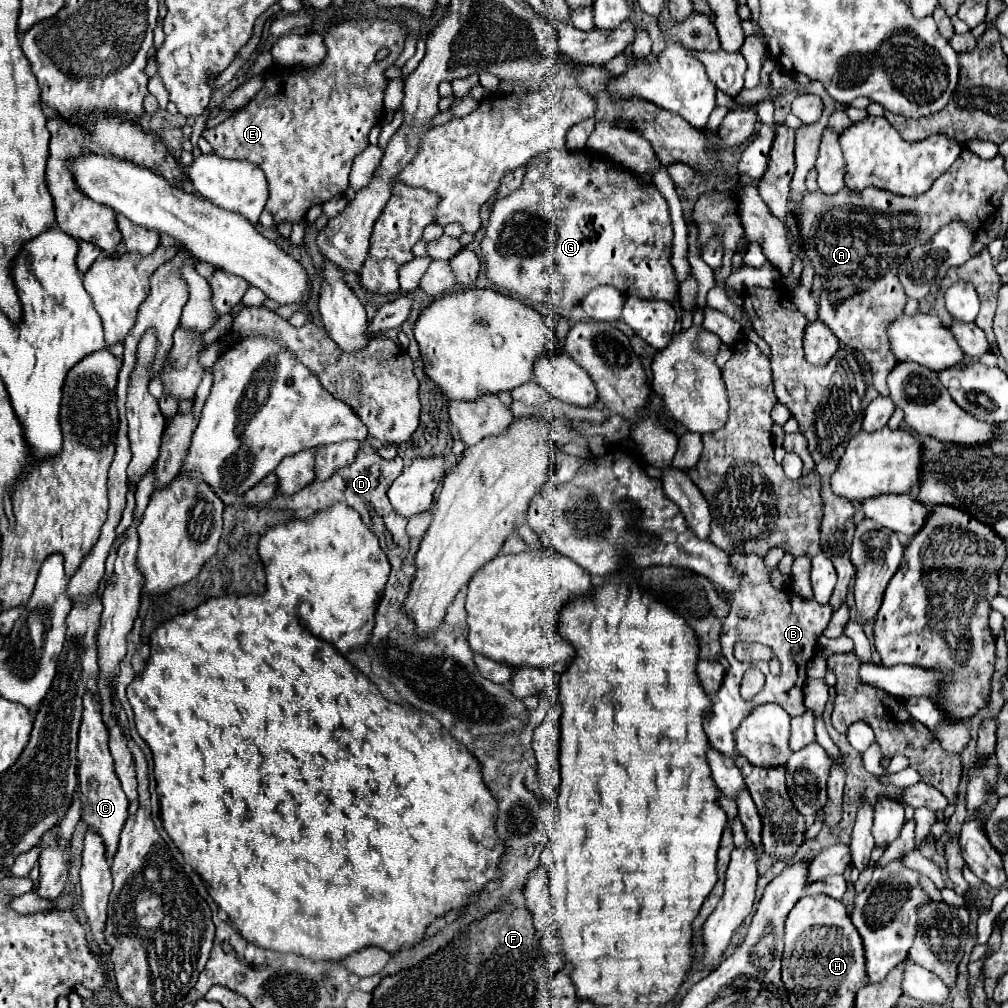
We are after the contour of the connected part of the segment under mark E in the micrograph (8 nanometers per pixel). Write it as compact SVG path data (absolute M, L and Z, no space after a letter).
M364 14L342 18L332 26L326 26L322 34L328 50L322 62L266 72L260 92L248 106L236 110L222 124L204 130L202 136L212 144L218 156L254 162L266 174L270 192L266 210L274 214L276 224L280 224L280 220L294 224L304 218L308 208L314 204L324 204L332 196L344 194L354 156L368 146L370 128L384 118L384 92L388 78L382 76L382 72L394 66L396 58L402 54L406 34L408 26L400 20L366 18Z

